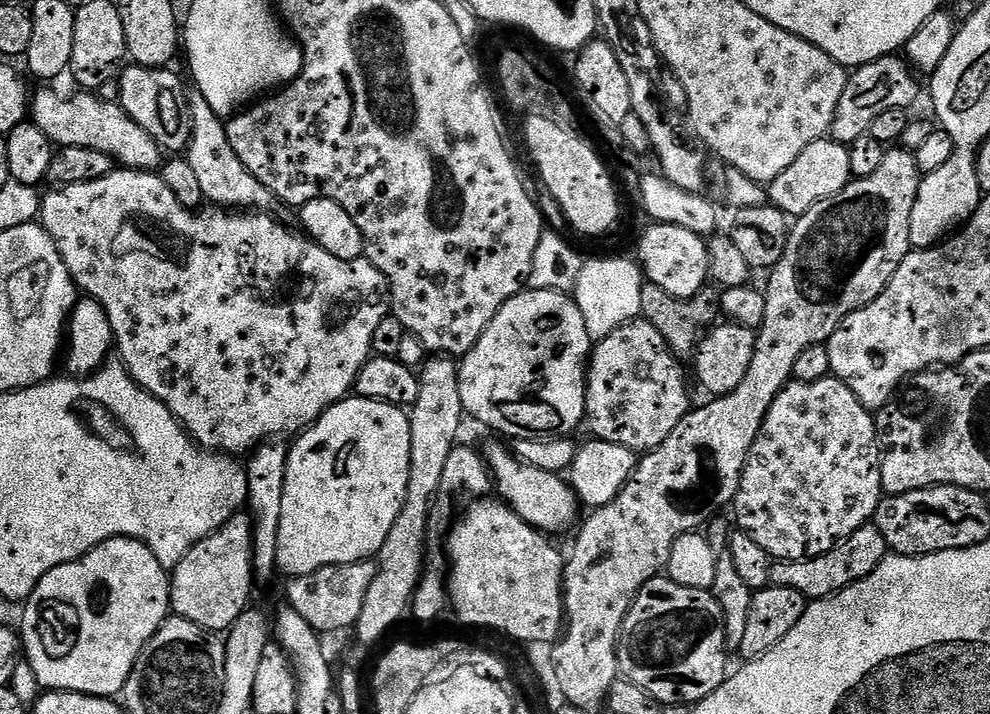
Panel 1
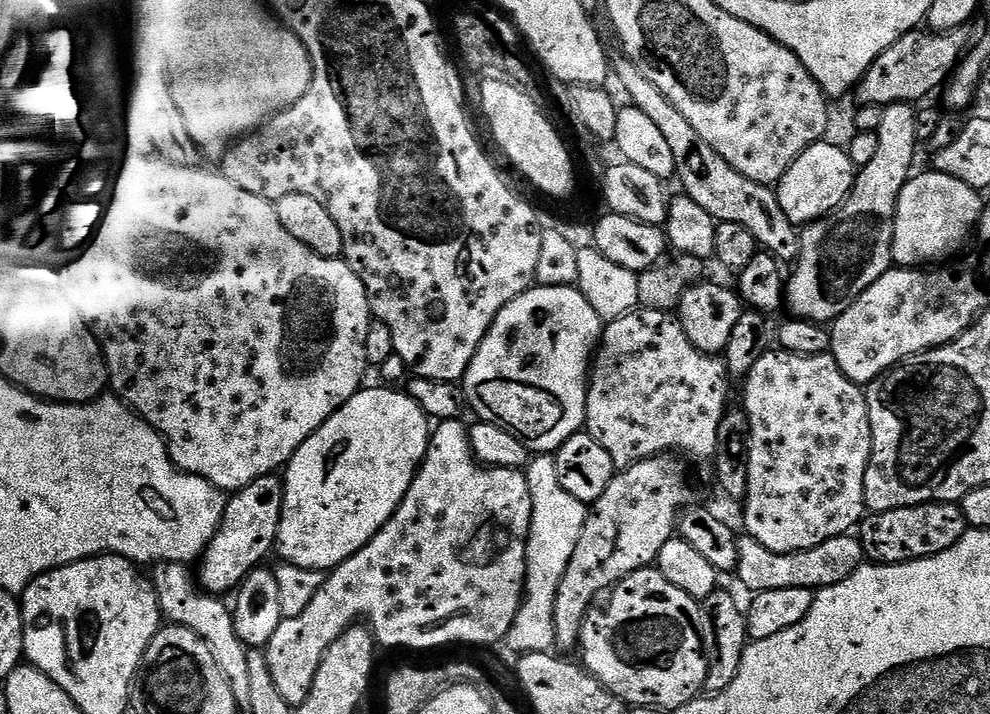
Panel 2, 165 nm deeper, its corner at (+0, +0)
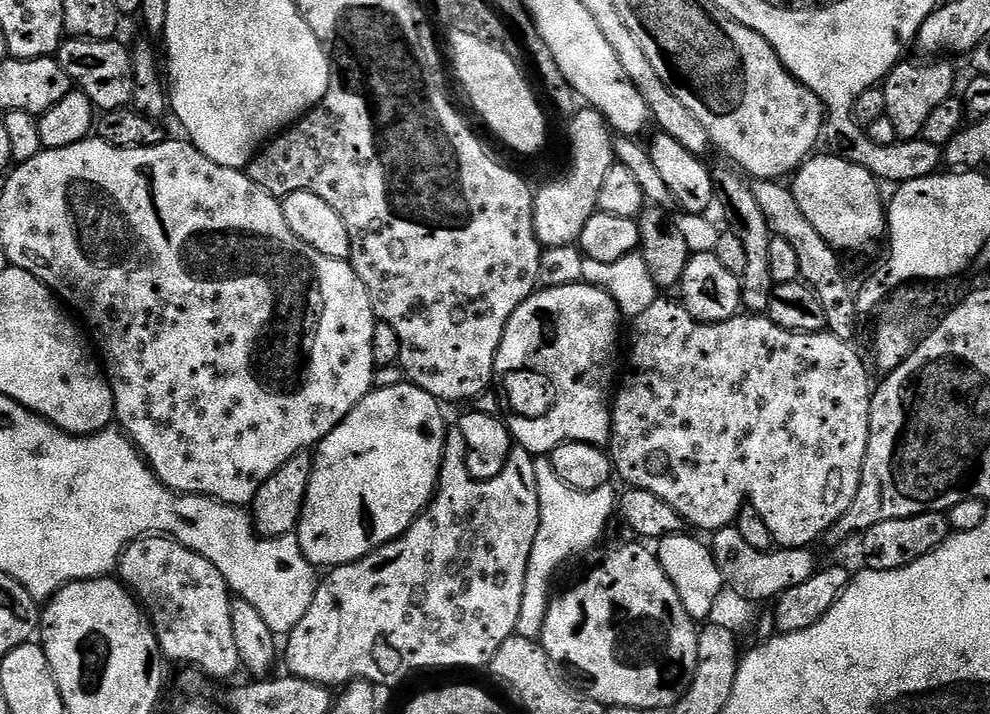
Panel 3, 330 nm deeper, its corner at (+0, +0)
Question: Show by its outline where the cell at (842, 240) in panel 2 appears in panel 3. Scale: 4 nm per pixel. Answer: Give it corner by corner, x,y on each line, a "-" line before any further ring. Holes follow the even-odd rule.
932,58
924,62
928,64
901,62
883,81
882,87
886,98
884,114
890,118
890,122
894,122
897,141
912,142
923,137
926,118
930,118
931,112
938,106
942,106
942,102
953,99
955,92
952,91
956,88
956,68
944,60
947,59

